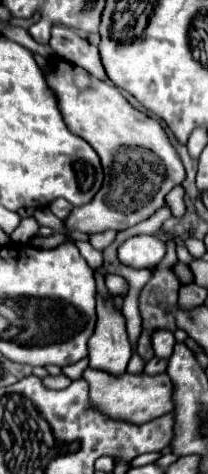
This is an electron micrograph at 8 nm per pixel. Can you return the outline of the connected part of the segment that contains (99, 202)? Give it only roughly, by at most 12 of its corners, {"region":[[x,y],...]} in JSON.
{"region":[[64,58],[44,78],[104,184],[68,232],[126,230],[184,180],[158,120]]}

